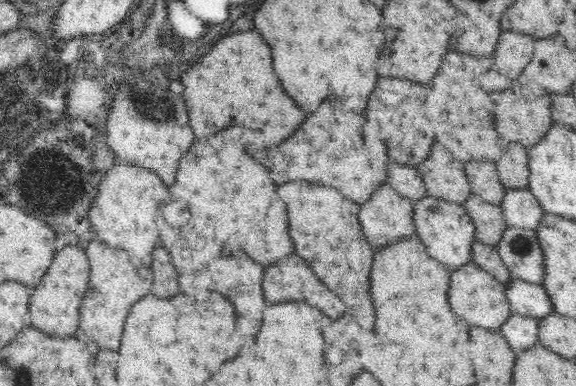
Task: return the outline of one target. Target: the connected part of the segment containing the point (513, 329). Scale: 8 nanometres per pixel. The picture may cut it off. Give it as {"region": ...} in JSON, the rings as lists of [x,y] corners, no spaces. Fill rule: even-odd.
{"region":[[[512,313],[499,331],[513,352],[523,352],[539,344],[538,330],[538,319]]]}

